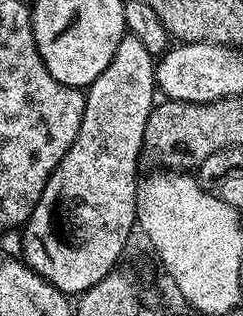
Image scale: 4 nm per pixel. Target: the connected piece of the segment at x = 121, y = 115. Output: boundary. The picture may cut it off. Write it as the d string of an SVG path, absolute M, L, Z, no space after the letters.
M125 34L121 38L121 42L117 46L117 54L113 54L113 62L109 62L109 66L105 66L105 70L85 92L85 110L81 118L81 130L77 130L77 138L75 144L69 146L69 150L65 154L63 161L55 168L55 173L49 178L49 182L45 186L45 190L41 194L41 198L37 202L35 209L31 211L31 217L27 219L26 224L22 225L23 232L23 252L21 251L21 259L24 264L29 265L33 271L39 276L45 277L55 288L68 294L83 293L91 286L96 286L102 279L106 278L124 258L123 251L127 248L127 239L131 236L131 231L136 231L137 217L135 215L135 197L139 195L139 181L141 179L141 171L139 172L139 156L144 155L143 139L145 138L145 126L149 122L149 113L157 103L157 85L155 79L156 57L149 54L149 50L145 50L145 45L130 34Z

